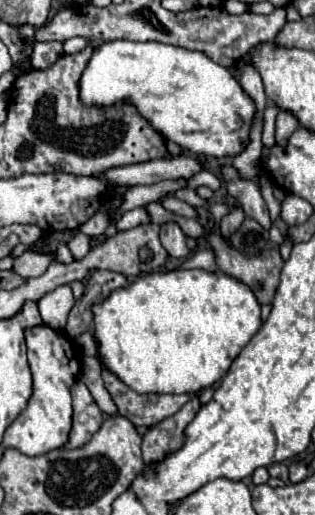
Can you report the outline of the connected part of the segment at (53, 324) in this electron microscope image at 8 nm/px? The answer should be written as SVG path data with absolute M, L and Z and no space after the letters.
M67 284L45 294L39 300L39 312L41 312L43 322L53 330L59 330L59 332L65 330L67 314L73 308L73 304L75 304L75 298L73 298L71 288Z

